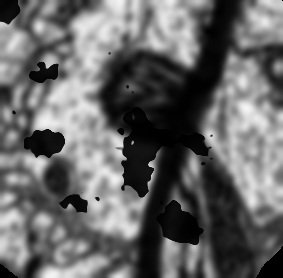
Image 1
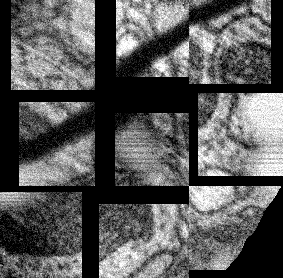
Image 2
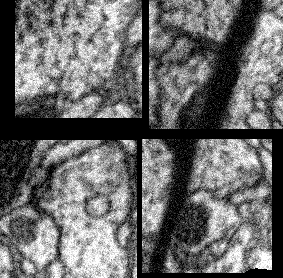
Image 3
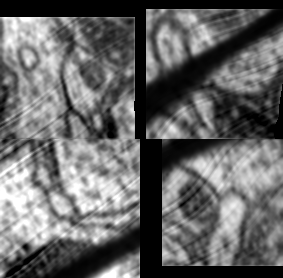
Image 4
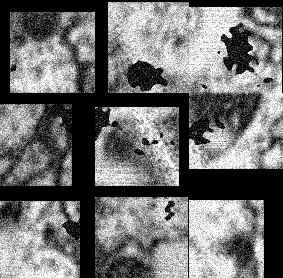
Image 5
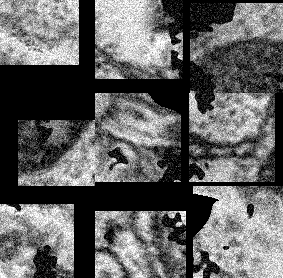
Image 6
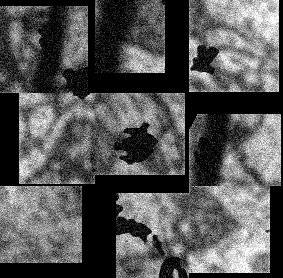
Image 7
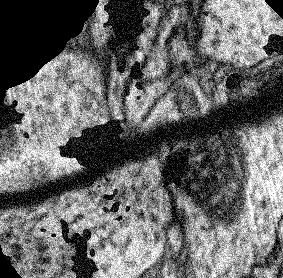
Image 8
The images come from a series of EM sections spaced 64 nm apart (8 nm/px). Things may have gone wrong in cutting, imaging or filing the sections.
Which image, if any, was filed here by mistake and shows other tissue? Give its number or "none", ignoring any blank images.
2

